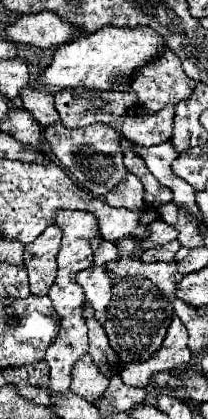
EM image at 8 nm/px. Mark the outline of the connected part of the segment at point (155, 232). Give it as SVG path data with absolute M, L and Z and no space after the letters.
M155 219L153 223L149 223L149 237L139 241L139 251L147 251L159 245L165 245L169 241L177 239L177 229L173 225L167 225L161 219Z

